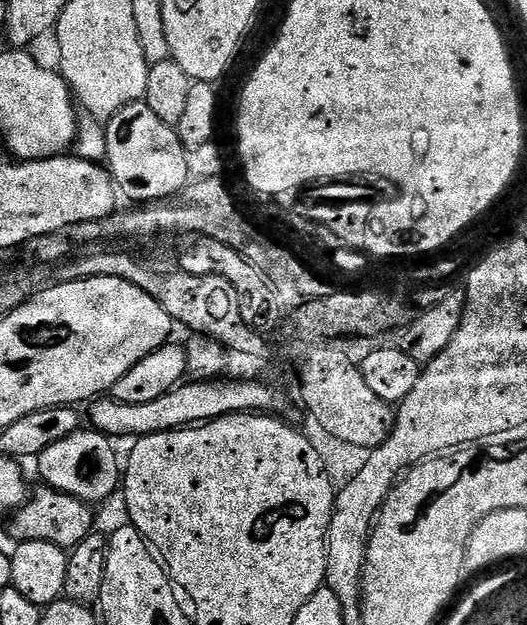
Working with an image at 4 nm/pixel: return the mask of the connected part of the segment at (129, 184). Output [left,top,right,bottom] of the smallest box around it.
[105,101,188,204]

